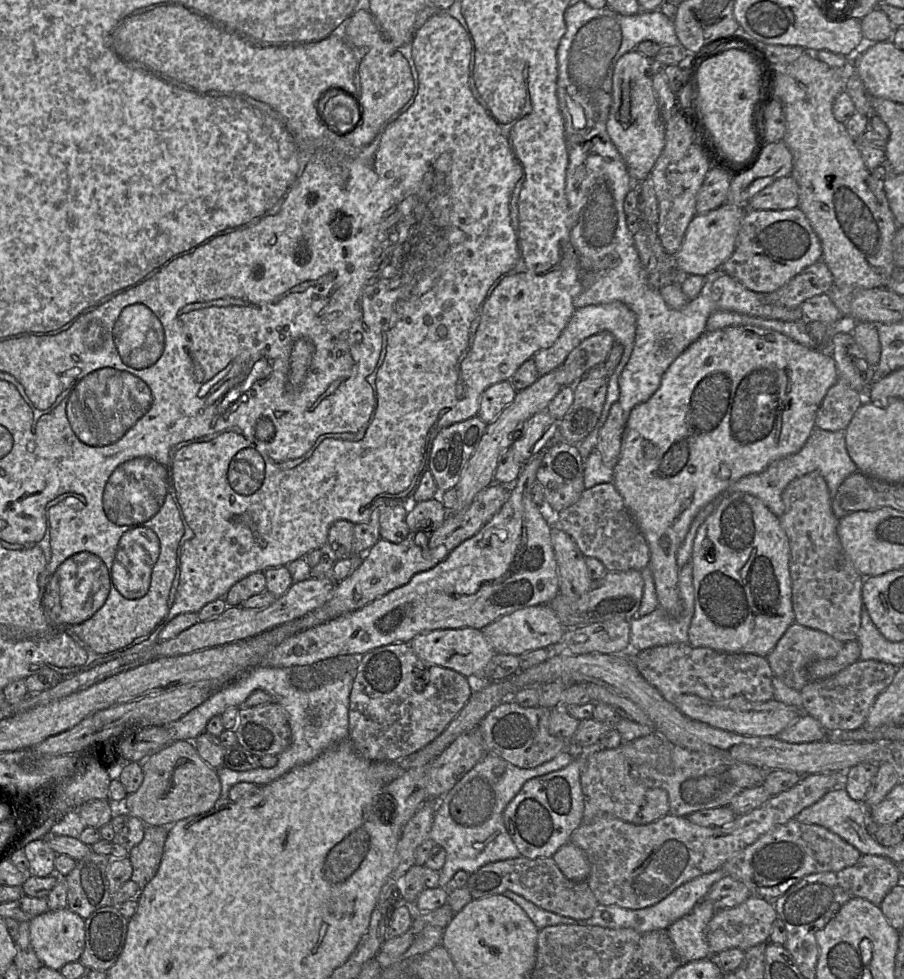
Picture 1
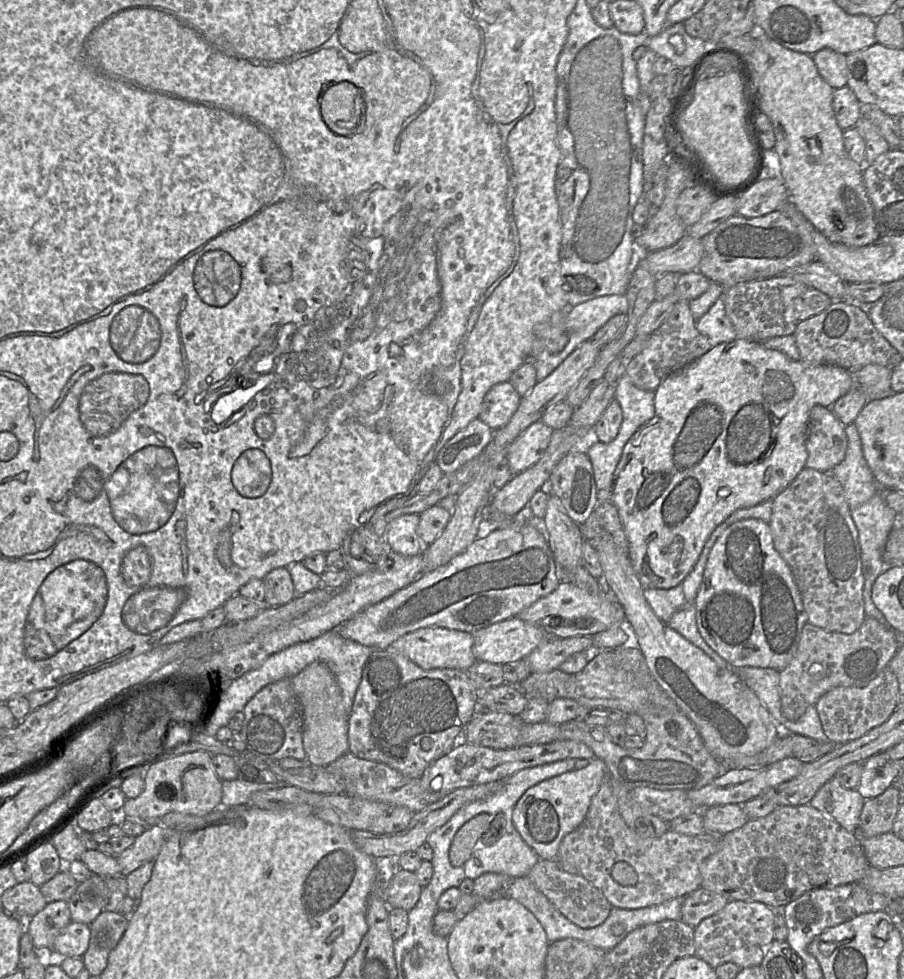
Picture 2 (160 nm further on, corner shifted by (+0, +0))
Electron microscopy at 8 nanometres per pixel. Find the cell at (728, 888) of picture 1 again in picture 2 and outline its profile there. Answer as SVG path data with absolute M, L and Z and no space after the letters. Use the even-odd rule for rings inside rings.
M699 887L683 897L681 921L695 928L703 919L721 911L728 902L721 894Z

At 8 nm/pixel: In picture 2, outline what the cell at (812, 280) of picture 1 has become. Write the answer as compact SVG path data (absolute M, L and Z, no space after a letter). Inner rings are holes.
M774 276L736 284L724 292L724 308L738 339L763 343L773 337L792 335L797 319L794 315L794 299L808 287L788 276Z

